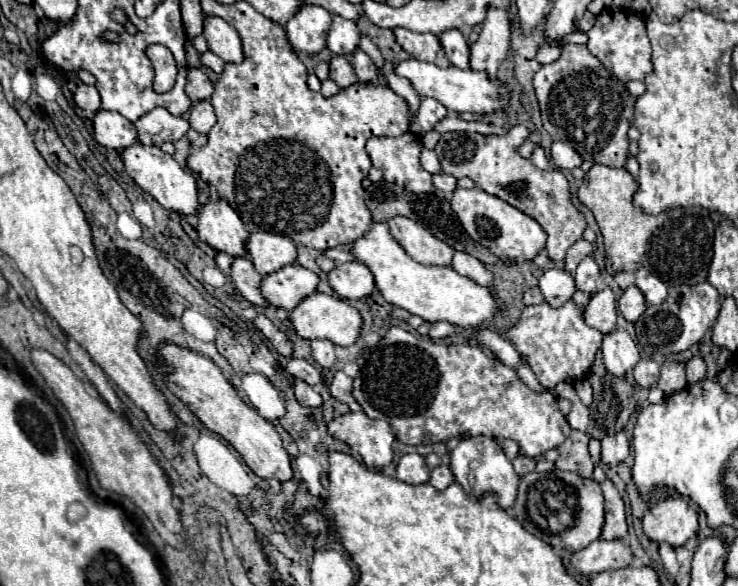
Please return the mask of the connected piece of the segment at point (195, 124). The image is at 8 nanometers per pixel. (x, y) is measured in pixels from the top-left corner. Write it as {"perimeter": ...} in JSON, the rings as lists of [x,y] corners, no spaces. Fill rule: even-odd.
{"perimeter":[[[198,101],[190,107],[190,113],[188,113],[188,123],[194,131],[198,133],[208,133],[214,123],[216,123],[216,115],[214,115],[214,109],[208,101]]]}

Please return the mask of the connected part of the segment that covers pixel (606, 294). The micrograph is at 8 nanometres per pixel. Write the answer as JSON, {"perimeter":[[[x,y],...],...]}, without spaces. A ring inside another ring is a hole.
{"perimeter":[[[610,287],[592,295],[584,309],[584,321],[588,327],[598,329],[602,335],[608,335],[608,331],[616,329],[616,297]]]}

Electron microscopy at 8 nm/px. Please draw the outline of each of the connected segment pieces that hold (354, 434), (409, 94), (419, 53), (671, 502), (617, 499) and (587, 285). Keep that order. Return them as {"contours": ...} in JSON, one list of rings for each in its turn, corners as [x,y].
{"contours":[[[[356,411],[356,413],[346,413],[342,417],[336,417],[328,423],[328,433],[334,437],[334,439],[340,439],[344,443],[348,443],[356,453],[362,455],[362,461],[368,465],[368,467],[374,467],[374,469],[382,469],[386,465],[392,463],[394,459],[394,435],[388,427],[388,423],[380,421],[380,419],[370,419],[364,415],[364,411]]],[[[386,61],[386,65],[384,65],[382,71],[384,71],[386,79],[388,79],[390,89],[392,89],[396,95],[400,95],[400,97],[408,103],[408,111],[410,111],[410,115],[412,115],[412,119],[414,119],[414,117],[416,117],[416,111],[418,111],[418,107],[416,107],[416,91],[414,91],[414,87],[412,87],[404,77],[398,77],[398,75],[394,73],[394,63]]],[[[396,27],[394,35],[396,35],[396,41],[400,43],[400,47],[406,53],[410,53],[414,59],[422,59],[422,61],[434,63],[438,67],[450,65],[436,35],[432,35],[432,33],[412,33],[404,27]]],[[[668,497],[658,501],[644,515],[644,535],[654,543],[668,543],[670,547],[684,545],[698,531],[696,511],[682,497]]],[[[610,479],[602,483],[602,493],[604,493],[604,507],[606,507],[602,539],[624,539],[628,535],[628,525],[626,525],[626,507],[622,495],[618,493],[618,489]]],[[[586,257],[586,259],[578,265],[578,269],[576,269],[576,273],[574,273],[576,289],[578,289],[578,291],[584,291],[584,293],[590,293],[590,295],[596,293],[596,291],[598,291],[598,277],[600,277],[598,265],[594,263],[592,257]]]]}

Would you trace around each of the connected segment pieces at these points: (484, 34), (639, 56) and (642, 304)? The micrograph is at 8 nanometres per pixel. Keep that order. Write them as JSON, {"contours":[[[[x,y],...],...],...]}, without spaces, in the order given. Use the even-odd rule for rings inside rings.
{"contours":[[[[490,9],[476,43],[470,45],[470,69],[484,71],[496,79],[498,65],[506,59],[510,45],[510,21],[504,9]]],[[[602,11],[594,23],[594,27],[588,31],[588,49],[590,53],[600,59],[600,63],[610,69],[618,79],[630,81],[630,79],[644,79],[652,71],[650,63],[650,41],[646,35],[646,21],[644,17],[632,13],[632,11]]],[[[630,285],[622,297],[618,299],[618,309],[622,313],[622,317],[630,323],[638,321],[638,317],[646,311],[646,301],[644,301],[644,295],[640,293],[640,289],[636,285]]]]}

